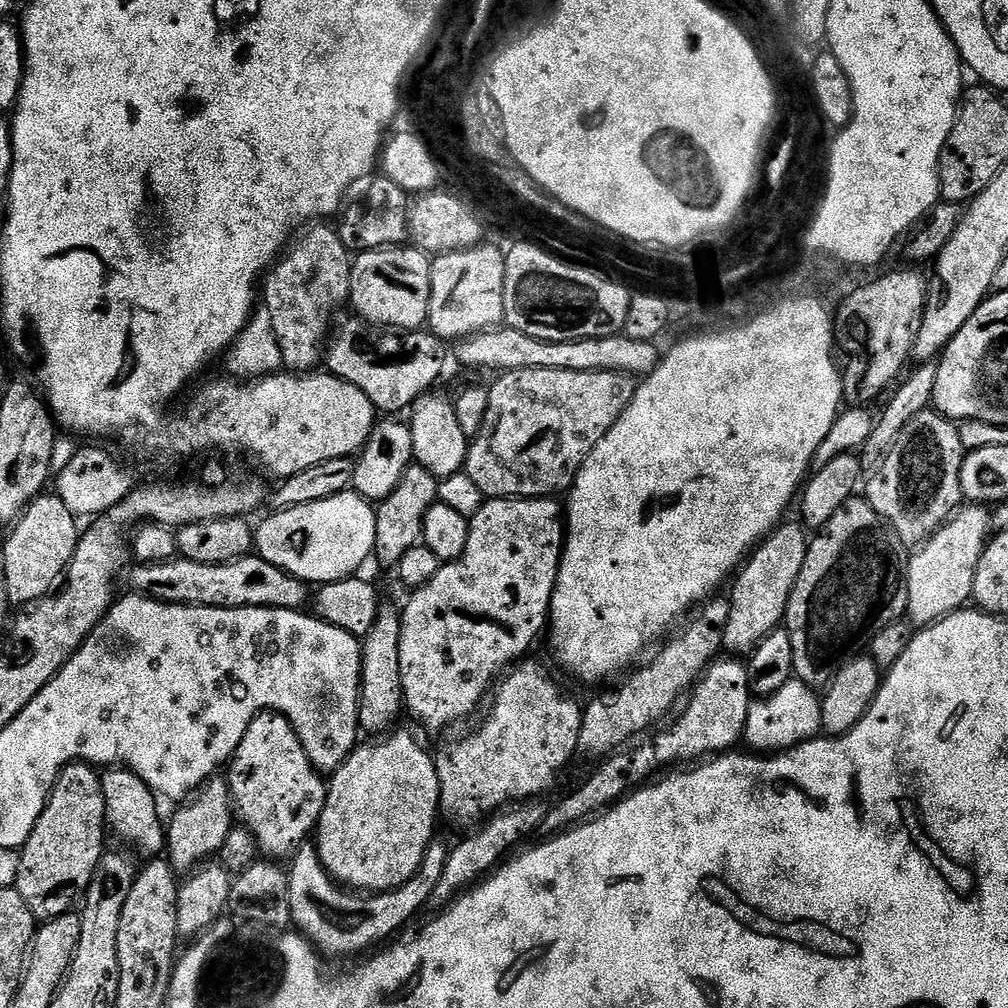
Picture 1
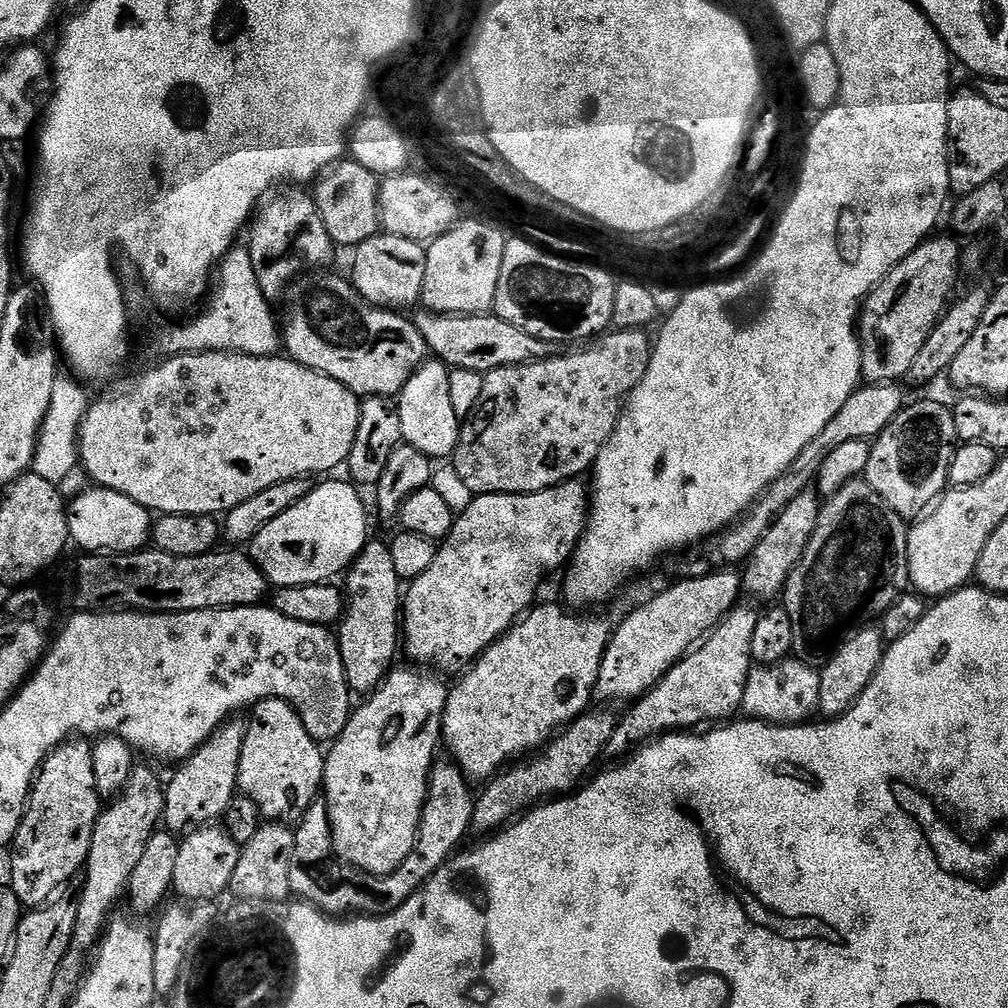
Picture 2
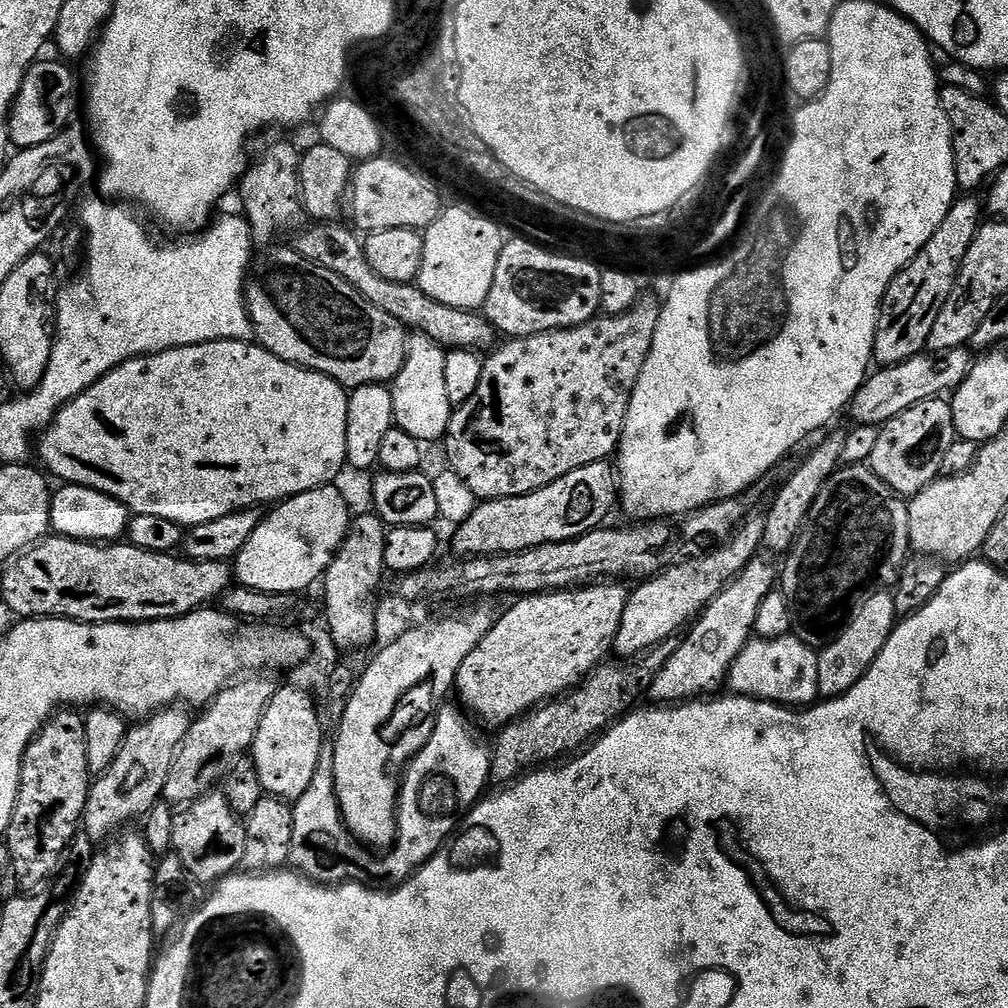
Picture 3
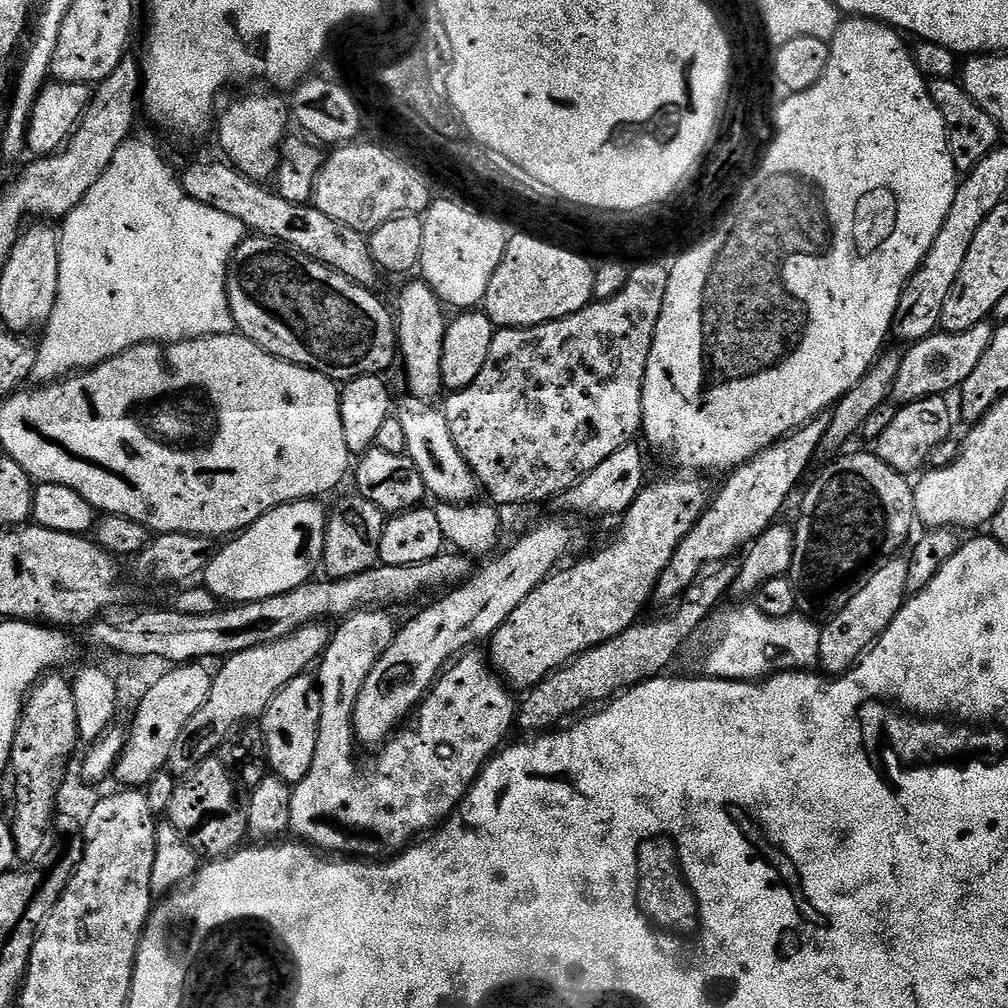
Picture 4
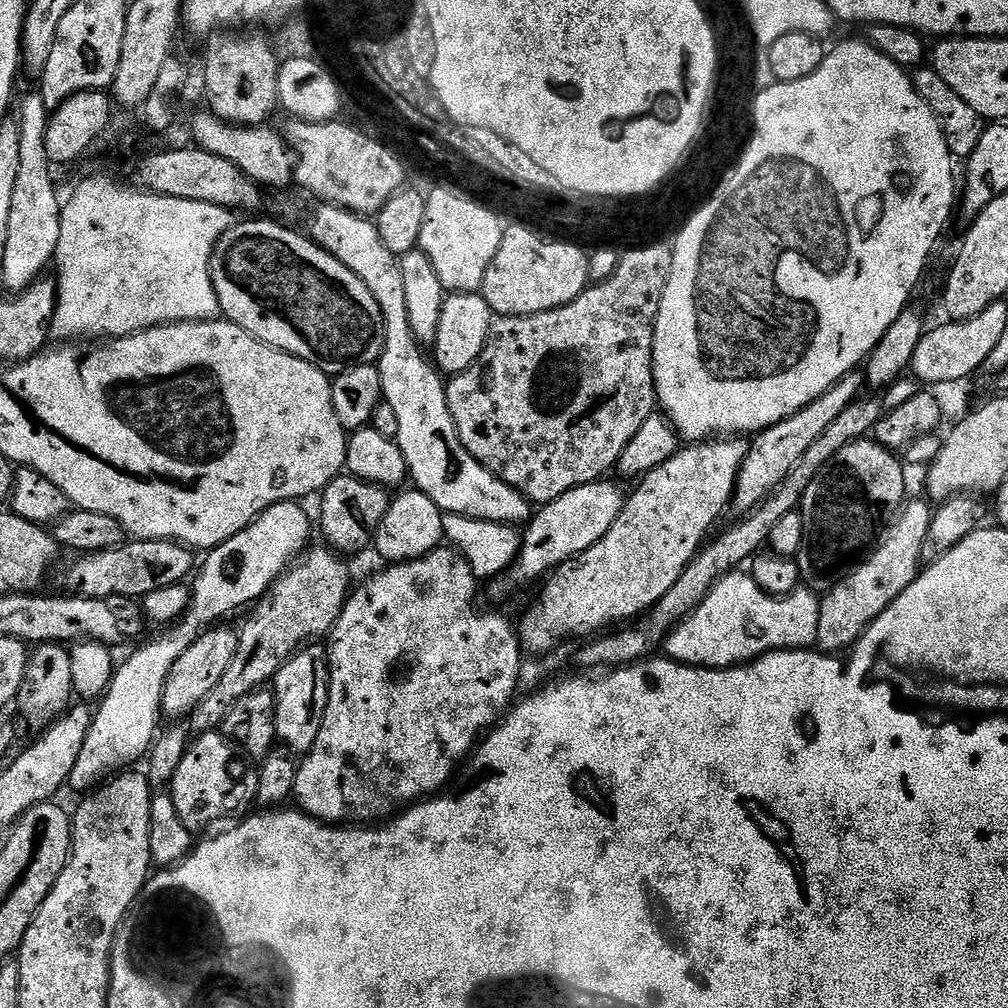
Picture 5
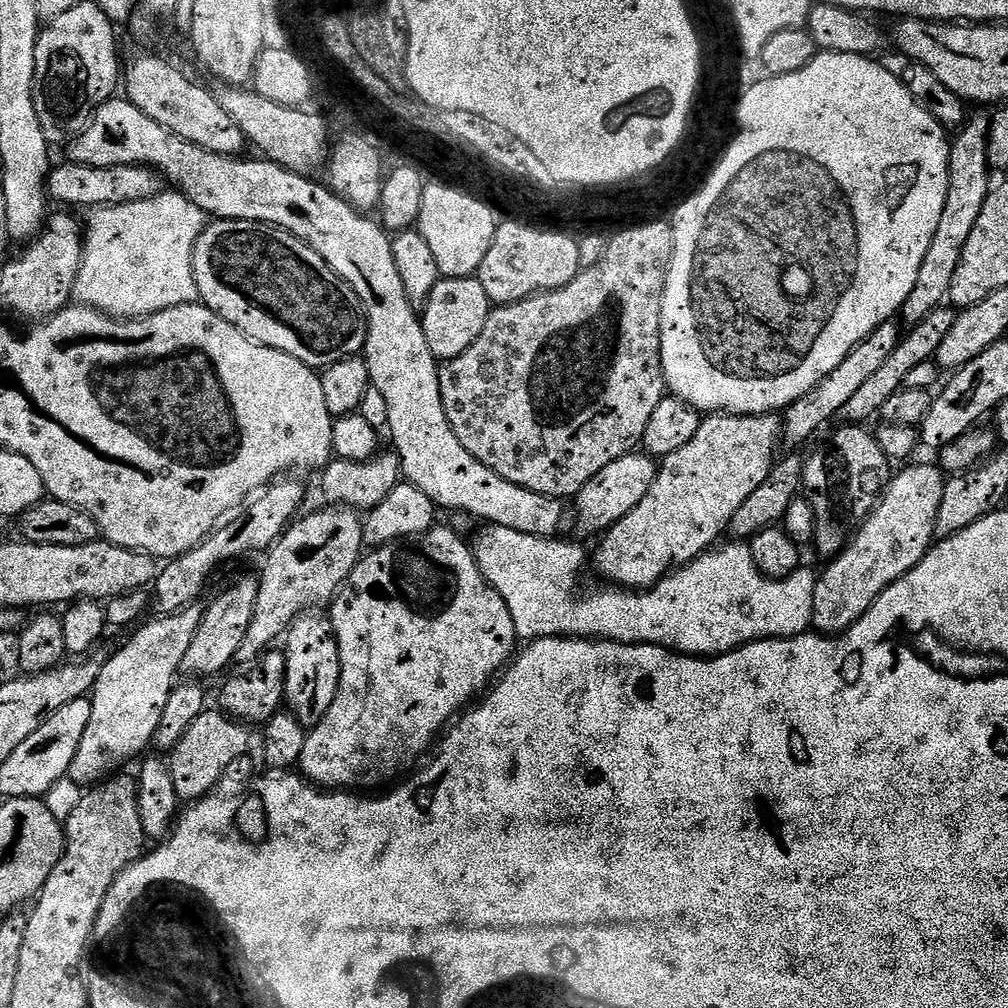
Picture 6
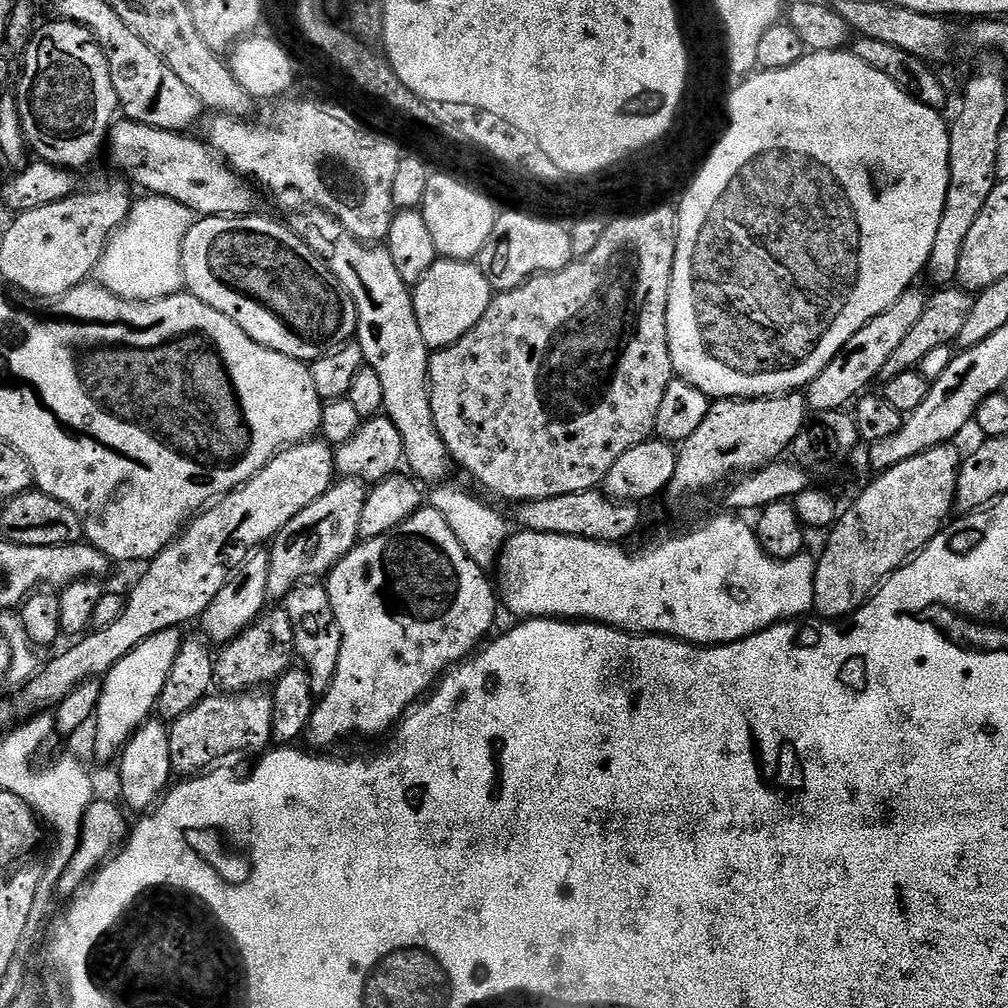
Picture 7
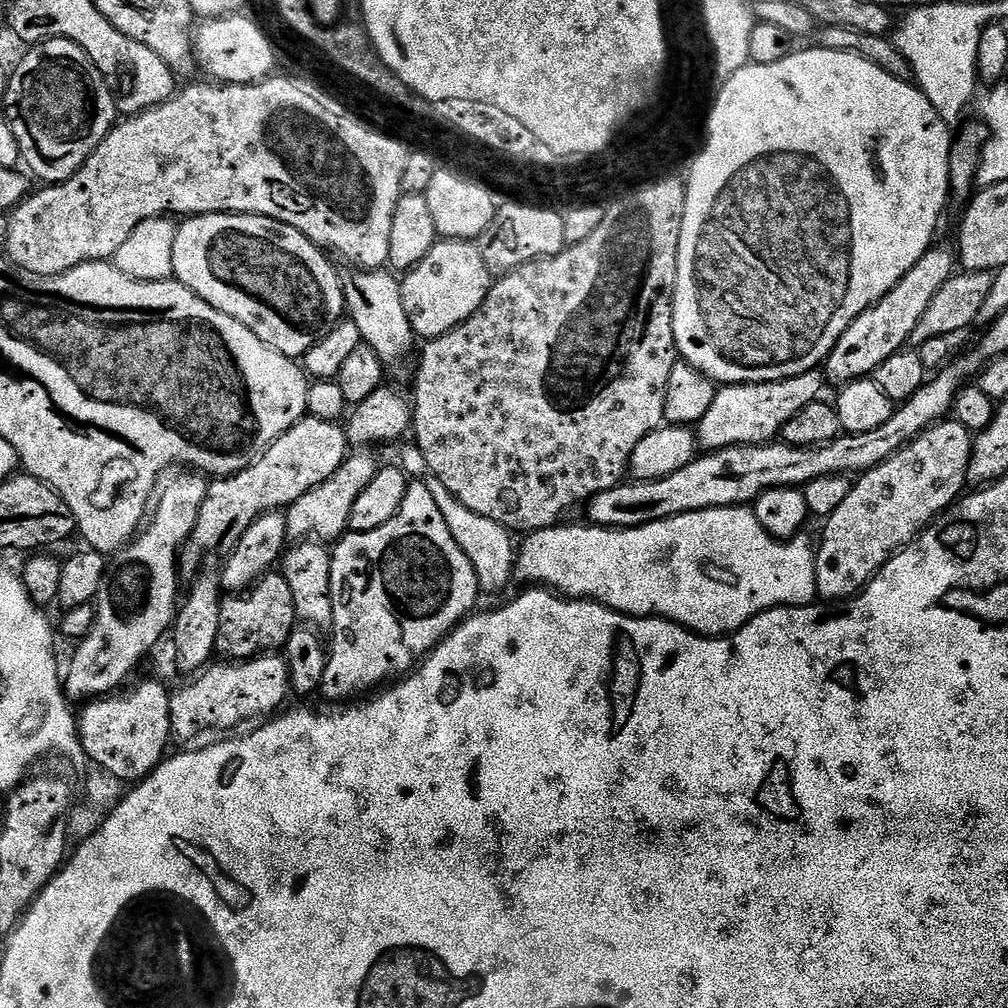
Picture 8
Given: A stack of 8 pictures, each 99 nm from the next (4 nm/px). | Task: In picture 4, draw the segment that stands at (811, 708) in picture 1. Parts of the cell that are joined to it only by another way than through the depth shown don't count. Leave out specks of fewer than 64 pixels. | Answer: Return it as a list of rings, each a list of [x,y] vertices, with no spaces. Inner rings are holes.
[[[755,603],[741,604],[744,604],[741,608],[725,607],[715,613],[711,628],[713,627],[716,641],[709,646],[708,653],[704,656],[705,677],[713,680],[759,682],[775,676],[777,672],[806,672],[819,665],[821,625],[817,621],[799,614],[786,618],[770,618],[762,614]]]

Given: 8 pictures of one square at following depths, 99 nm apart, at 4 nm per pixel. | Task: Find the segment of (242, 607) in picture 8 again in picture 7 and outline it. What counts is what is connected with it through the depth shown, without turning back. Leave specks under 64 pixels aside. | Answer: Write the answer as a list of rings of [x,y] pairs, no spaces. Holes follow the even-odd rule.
[[[283,606],[272,607],[261,612],[257,620],[238,634],[238,638],[223,645],[215,653],[214,685],[221,693],[235,694],[263,689],[275,684],[281,674],[293,667],[296,647],[290,614]]]

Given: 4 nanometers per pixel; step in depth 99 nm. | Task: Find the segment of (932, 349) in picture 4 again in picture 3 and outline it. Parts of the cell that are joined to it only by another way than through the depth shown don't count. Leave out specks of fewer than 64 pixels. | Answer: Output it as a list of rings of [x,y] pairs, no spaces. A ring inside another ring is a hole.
[[[962,347],[956,348],[953,352],[941,352],[939,355],[921,354],[901,364],[876,370],[880,372],[873,371],[865,379],[863,386],[856,391],[856,396],[852,400],[851,423],[883,426],[898,414],[902,414],[902,410],[910,410],[910,406],[918,402],[934,400],[951,393],[966,378],[966,374],[972,368],[973,359],[973,353],[967,347]]]

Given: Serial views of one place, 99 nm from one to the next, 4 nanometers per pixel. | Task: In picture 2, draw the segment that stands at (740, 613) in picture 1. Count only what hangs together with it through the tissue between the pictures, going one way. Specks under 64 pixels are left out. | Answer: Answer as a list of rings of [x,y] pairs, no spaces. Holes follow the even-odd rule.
[[[809,490],[798,494],[798,498],[794,498],[794,502],[786,506],[786,511],[780,515],[778,522],[770,526],[766,538],[762,538],[758,546],[754,546],[754,554],[742,568],[742,588],[747,595],[749,592],[753,596],[753,601],[772,602],[775,601],[772,600],[775,596],[777,599],[783,593],[790,574],[798,566],[802,554],[806,554],[806,546],[818,526],[821,507],[821,501],[815,491]]]

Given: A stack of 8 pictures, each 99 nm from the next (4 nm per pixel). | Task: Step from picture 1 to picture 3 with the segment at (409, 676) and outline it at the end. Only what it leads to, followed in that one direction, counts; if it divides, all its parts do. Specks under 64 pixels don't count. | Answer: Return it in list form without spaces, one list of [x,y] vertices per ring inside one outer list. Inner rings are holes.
[[[608,460],[570,470],[545,488],[536,488],[525,496],[477,503],[470,518],[455,525],[452,548],[457,557],[499,556],[506,552],[521,552],[534,546],[566,542],[587,532],[593,532],[618,504],[618,472]]]

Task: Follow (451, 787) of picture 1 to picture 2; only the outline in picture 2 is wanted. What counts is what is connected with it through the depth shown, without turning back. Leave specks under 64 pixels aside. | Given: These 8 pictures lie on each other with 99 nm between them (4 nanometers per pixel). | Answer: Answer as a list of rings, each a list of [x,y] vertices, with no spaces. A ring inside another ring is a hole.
[[[542,604],[525,612],[509,632],[495,640],[457,679],[461,680],[456,685],[451,685],[442,718],[442,744],[445,749],[448,747],[453,756],[451,759],[469,781],[491,780],[509,762],[539,751],[557,730],[567,728],[593,707],[598,670],[608,645],[610,624],[600,616],[582,614],[576,618],[576,614],[567,607]]]

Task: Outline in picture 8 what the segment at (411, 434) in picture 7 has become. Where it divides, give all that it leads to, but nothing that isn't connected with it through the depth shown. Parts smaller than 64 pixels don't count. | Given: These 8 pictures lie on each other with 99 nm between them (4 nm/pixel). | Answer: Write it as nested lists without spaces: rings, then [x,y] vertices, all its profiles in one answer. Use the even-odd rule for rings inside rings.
[[[352,270],[349,273],[343,277],[344,303],[347,315],[354,326],[358,326],[361,341],[372,347],[386,366],[406,359],[412,352],[414,333],[406,318],[406,306],[402,306],[400,280],[388,270]]]

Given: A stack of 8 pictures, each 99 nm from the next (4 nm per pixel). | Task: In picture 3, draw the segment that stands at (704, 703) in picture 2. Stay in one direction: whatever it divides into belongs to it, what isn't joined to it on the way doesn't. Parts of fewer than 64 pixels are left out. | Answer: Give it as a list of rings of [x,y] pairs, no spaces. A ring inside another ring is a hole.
[[[757,554],[725,586],[722,594],[718,594],[714,602],[704,607],[703,614],[687,629],[686,635],[677,643],[674,654],[666,658],[666,666],[658,670],[654,682],[647,690],[647,695],[653,696],[657,705],[672,706],[677,702],[708,698],[725,687],[738,654],[742,654],[749,640],[753,639],[758,605],[762,598],[766,598],[766,594],[775,592],[778,588],[778,564],[767,558],[772,559]]]

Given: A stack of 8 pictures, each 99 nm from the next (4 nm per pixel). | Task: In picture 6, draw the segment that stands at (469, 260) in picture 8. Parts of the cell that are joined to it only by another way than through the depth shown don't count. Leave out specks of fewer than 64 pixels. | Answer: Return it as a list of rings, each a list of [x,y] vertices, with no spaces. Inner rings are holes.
[[[476,276],[466,278],[441,278],[430,294],[427,304],[423,305],[420,324],[426,334],[426,343],[435,354],[437,361],[443,362],[458,358],[458,354],[470,350],[486,326],[486,318],[492,313],[494,305],[488,299],[482,282]]]

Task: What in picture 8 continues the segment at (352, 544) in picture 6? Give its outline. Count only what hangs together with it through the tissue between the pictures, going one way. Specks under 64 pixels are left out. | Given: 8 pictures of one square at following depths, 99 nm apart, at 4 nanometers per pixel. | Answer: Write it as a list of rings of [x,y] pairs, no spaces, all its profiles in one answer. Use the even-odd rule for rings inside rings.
[[[356,450],[349,455],[348,459],[322,482],[322,486],[314,486],[298,502],[294,502],[286,509],[288,517],[288,534],[293,541],[299,542],[309,538],[319,538],[324,542],[335,542],[349,531],[350,510],[354,502],[358,502],[358,497],[370,482],[374,482],[377,472],[380,471],[381,461],[376,461],[376,456],[372,450]]]

